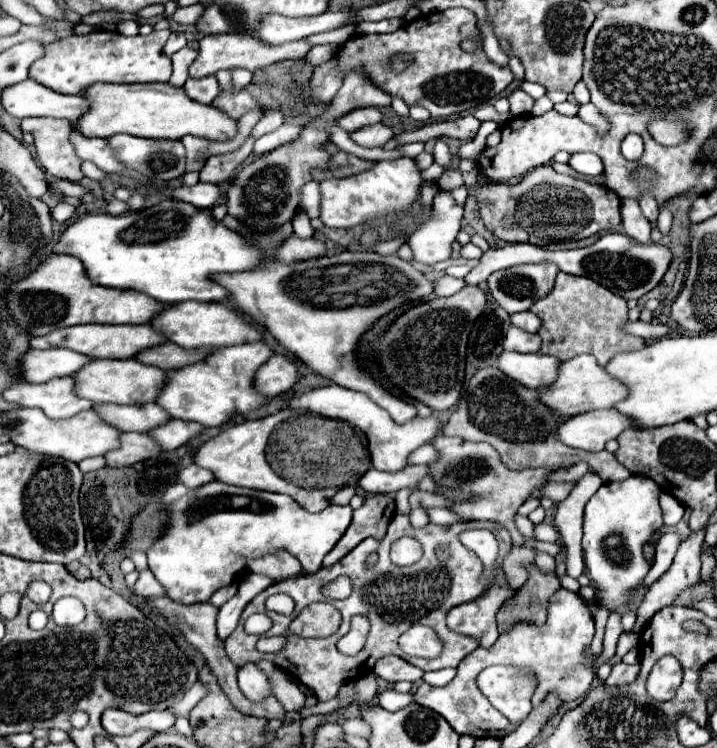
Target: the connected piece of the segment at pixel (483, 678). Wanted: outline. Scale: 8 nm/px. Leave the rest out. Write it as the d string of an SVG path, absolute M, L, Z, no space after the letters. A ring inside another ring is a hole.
M490 666L478 674L478 688L510 722L520 724L532 710L530 696L536 680L512 666Z

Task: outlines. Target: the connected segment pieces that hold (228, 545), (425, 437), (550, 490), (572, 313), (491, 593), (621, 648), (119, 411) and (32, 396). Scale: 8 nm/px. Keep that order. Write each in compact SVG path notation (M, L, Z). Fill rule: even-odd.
M212 480L212 482L208 482L208 484L204 484L204 486L198 486L198 488L186 488L184 484L172 484L172 486L166 490L166 494L162 496L162 502L164 502L164 506L166 506L168 512L170 512L170 526L168 526L164 538L160 538L160 542L156 542L156 546L152 546L152 550L148 550L148 568L152 570L154 578L156 578L156 580L162 584L162 588L166 590L166 596L168 596L172 602L184 604L184 606L188 606L188 604L198 604L198 602L208 602L214 592L218 592L220 588L224 588L224 586L236 582L236 580L238 580L236 576L240 576L240 574L244 572L244 568L246 568L246 558L258 558L258 556L270 554L270 552L280 550L280 548L282 548L282 550L288 550L290 554L294 554L294 556L300 560L304 572L316 572L316 570L322 566L322 558L334 548L334 544L342 538L342 534L346 532L346 528L348 528L350 522L352 522L352 508L350 508L350 506L334 506L334 504L330 504L330 506L324 508L322 512L310 514L308 510L304 510L302 506L298 506L298 502L296 502L294 498L290 498L290 496L286 496L286 494L274 494L274 492L264 492L264 490L228 486L228 484L222 484L222 482L218 482L218 480ZM238 496L240 496L240 498L246 498L246 506L244 506L244 508L232 508L232 506L230 506L230 504L232 504L232 498L238 498Z
M330 384L324 388L314 388L314 390L308 390L304 394L292 396L286 408L306 410L306 412L312 412L312 414L318 414L324 418L344 420L352 428L362 430L368 438L368 450L370 450L372 466L376 470L386 470L386 472L396 472L396 470L402 470L404 466L408 466L408 462L406 462L408 454L412 450L416 450L418 446L428 444L440 432L440 426L442 426L442 422L436 416L412 418L406 424L396 424L396 422L392 422L388 412L382 410L380 406L376 406L366 394L360 394L354 390L344 390L342 386L336 386L336 384Z
M548 482L544 486L544 496L550 498L550 500L554 500L554 502L560 502L560 500L564 500L570 494L570 490L574 488L574 484L576 482L568 482L568 486L564 486L560 482Z
M560 272L556 276L556 284L546 298L540 298L530 312L534 312L542 320L542 328L538 330L542 338L542 354L554 356L558 360L568 360L578 354L592 354L600 366L606 366L612 354L624 350L638 350L644 346L642 338L628 336L620 330L620 326L628 320L626 300L618 294L612 294L608 288L596 284L590 278L570 276Z
M494 580L494 584L476 600L454 606L446 614L446 626L456 634L476 638L482 648L490 648L498 638L496 612L510 600L514 592L506 582Z
M624 632L624 634L620 636L620 640L618 640L618 658L622 658L630 648L634 648L636 642L638 642L638 638L632 638L632 636L628 636L628 634Z
M154 402L136 404L136 406L112 406L112 404L94 404L92 410L100 420L116 426L122 432L148 432L164 424L170 416Z
M70 376L54 378L44 384L20 382L4 390L2 396L6 402L12 402L18 406L40 408L48 418L70 418L72 414L78 414L80 410L88 410L94 404L74 396L72 386L74 386L74 380Z

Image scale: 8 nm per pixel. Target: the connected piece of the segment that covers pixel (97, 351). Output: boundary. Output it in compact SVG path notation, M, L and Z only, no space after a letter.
M82 324L82 326L70 326L54 330L52 334L32 338L30 348L68 348L74 352L80 352L88 358L134 358L140 350L148 346L162 344L164 338L156 334L148 324L144 326L102 326L102 324Z

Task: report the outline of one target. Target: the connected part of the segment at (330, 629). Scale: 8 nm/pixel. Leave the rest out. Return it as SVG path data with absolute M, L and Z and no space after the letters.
M316 602L306 606L290 624L290 634L300 638L328 638L336 634L340 626L340 612L328 602Z

